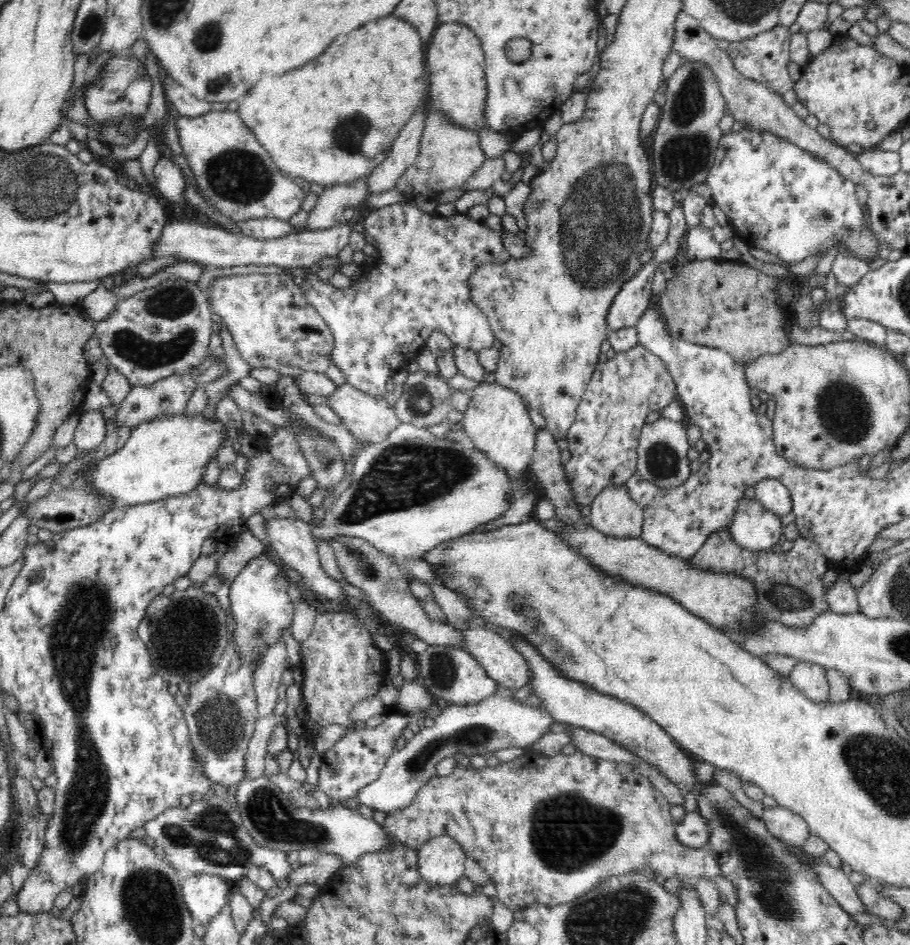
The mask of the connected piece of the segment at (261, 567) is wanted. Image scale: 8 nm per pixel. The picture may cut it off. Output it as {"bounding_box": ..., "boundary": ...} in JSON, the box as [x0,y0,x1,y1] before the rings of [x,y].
{"bounding_box":[228,555,295,664],"boundary":[[[268,555],[252,558],[233,579],[232,584],[230,584],[228,597],[230,597],[230,612],[234,615],[234,623],[236,623],[234,643],[236,643],[236,649],[240,651],[240,655],[244,659],[260,664],[265,650],[271,644],[282,641],[280,638],[281,631],[284,628],[290,627],[291,620],[293,619],[293,610],[295,609],[295,603],[290,601],[288,593],[286,593],[290,584],[291,581]]]}

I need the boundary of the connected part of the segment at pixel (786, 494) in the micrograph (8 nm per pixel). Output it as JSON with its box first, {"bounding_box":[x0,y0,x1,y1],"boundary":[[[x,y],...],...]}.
{"bounding_box":[753,478,793,518],"boundary":[[[766,478],[753,487],[755,499],[762,502],[762,505],[776,516],[781,518],[793,512],[790,491],[778,479]]]}

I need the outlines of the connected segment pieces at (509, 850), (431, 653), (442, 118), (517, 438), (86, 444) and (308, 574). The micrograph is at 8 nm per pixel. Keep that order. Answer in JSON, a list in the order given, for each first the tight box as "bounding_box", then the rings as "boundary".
[{"bounding_box":[383,752,721,911],"boundary":[[[570,752],[570,756],[556,754],[556,756],[526,756],[522,755],[519,759],[510,762],[502,761],[495,768],[484,767],[478,770],[474,767],[457,766],[450,776],[434,776],[428,780],[424,786],[418,790],[415,799],[406,807],[393,811],[388,814],[383,822],[383,827],[390,831],[390,836],[406,845],[407,849],[420,849],[426,842],[433,840],[437,836],[450,836],[466,853],[466,857],[475,859],[488,873],[489,878],[494,882],[496,888],[495,900],[505,904],[513,911],[526,909],[530,904],[545,904],[546,906],[558,906],[576,900],[584,896],[586,892],[594,890],[600,882],[609,876],[625,875],[638,872],[641,869],[651,868],[661,878],[684,877],[691,881],[704,877],[712,879],[721,876],[721,870],[717,863],[718,858],[710,853],[708,848],[690,849],[680,845],[675,836],[675,824],[670,817],[671,804],[666,800],[662,792],[658,791],[646,777],[628,763],[611,761],[597,757],[587,756],[584,752]]]},{"bounding_box":[416,645,498,705],"boundary":[[[429,645],[424,652],[417,655],[416,664],[419,665],[416,672],[419,672],[419,678],[422,679],[423,685],[434,700],[440,699],[451,705],[472,705],[498,692],[497,682],[486,674],[472,655],[462,649],[456,649],[453,646]]]},{"bounding_box":[395,109,486,198],"boundary":[[[429,109],[418,156],[397,180],[395,187],[406,192],[406,188],[402,188],[402,184],[404,186],[408,184],[408,188],[412,190],[414,196],[432,198],[437,192],[461,187],[469,176],[472,176],[473,172],[476,172],[485,163],[486,159],[476,132],[450,123],[446,119],[446,115]]]},{"bounding_box":[462,382,536,475],"boundary":[[[497,382],[478,383],[472,393],[462,424],[474,446],[484,451],[491,461],[506,469],[510,475],[525,474],[534,454],[536,430],[525,400],[516,391]]]},{"bounding_box":[73,409,108,453],"boundary":[[[90,409],[81,414],[73,442],[78,451],[87,453],[88,451],[98,450],[107,434],[108,426],[106,420],[102,417],[102,413]]]},{"bounding_box":[265,517,348,603],"boundary":[[[290,517],[270,518],[265,520],[265,532],[267,538],[271,542],[271,548],[279,556],[279,559],[286,567],[294,568],[301,575],[299,587],[310,588],[312,592],[320,595],[324,601],[334,600],[334,602],[344,603],[348,596],[336,579],[332,579],[320,567],[320,559],[318,559],[318,551],[316,543],[312,538],[311,523],[302,521],[302,519]]]}]

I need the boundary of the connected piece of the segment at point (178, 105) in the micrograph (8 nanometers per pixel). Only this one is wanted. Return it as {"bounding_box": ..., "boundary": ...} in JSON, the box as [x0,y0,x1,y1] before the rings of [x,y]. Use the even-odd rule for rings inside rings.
{"bounding_box":[164,72,212,118],"boundary":[[[167,72],[164,79],[164,94],[168,106],[173,105],[179,116],[196,118],[212,110],[212,103],[197,99],[192,96],[183,86],[180,86]]]}

